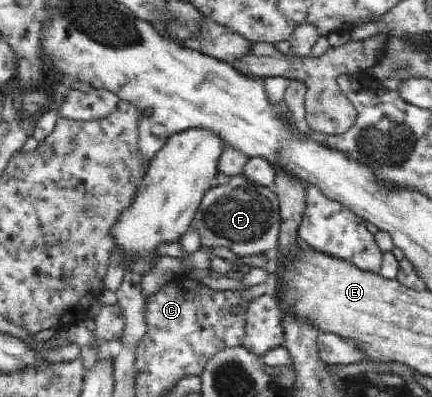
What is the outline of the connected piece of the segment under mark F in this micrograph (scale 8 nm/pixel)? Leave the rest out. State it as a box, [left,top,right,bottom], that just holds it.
[194,173,281,256]

